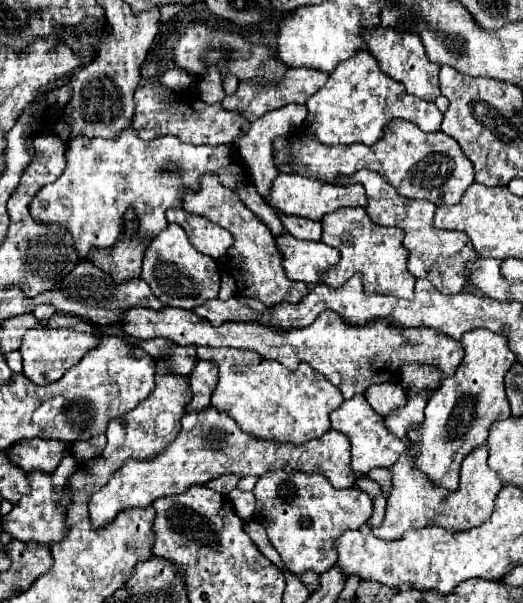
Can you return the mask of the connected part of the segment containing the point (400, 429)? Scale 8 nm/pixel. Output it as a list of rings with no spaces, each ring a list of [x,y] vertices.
[[[420,393],[420,395],[416,395],[414,399],[410,399],[402,409],[394,411],[390,417],[384,417],[386,427],[388,427],[396,437],[404,439],[408,447],[410,447],[410,441],[408,441],[408,437],[406,437],[406,431],[408,431],[408,429],[414,429],[414,427],[418,427],[418,425],[422,423],[426,401],[428,401],[428,395],[426,395],[426,393]]]

